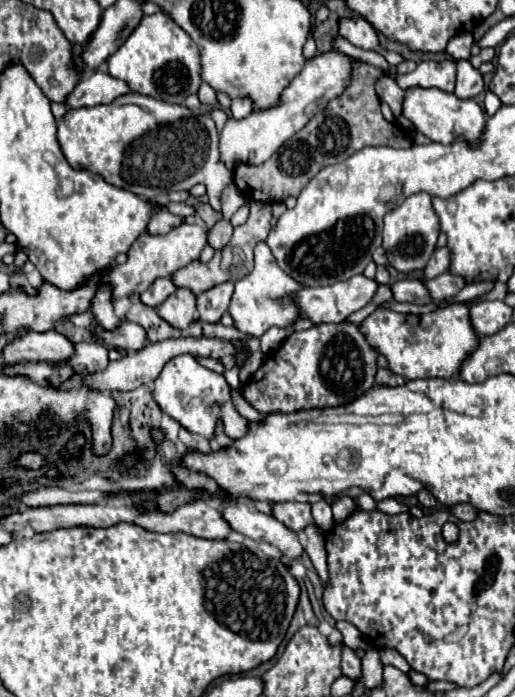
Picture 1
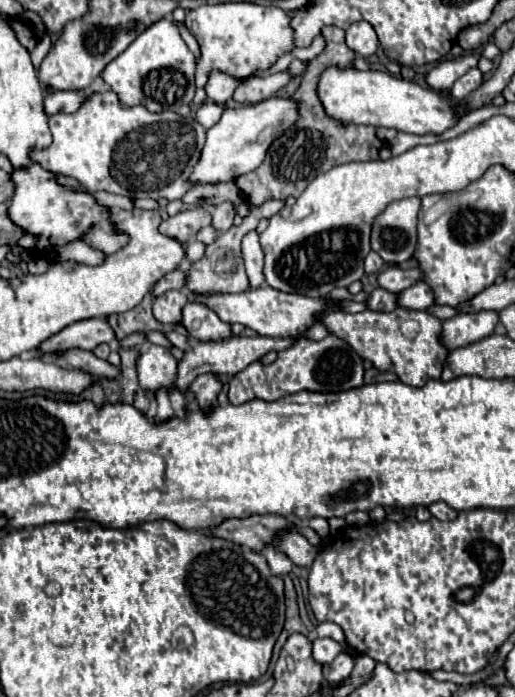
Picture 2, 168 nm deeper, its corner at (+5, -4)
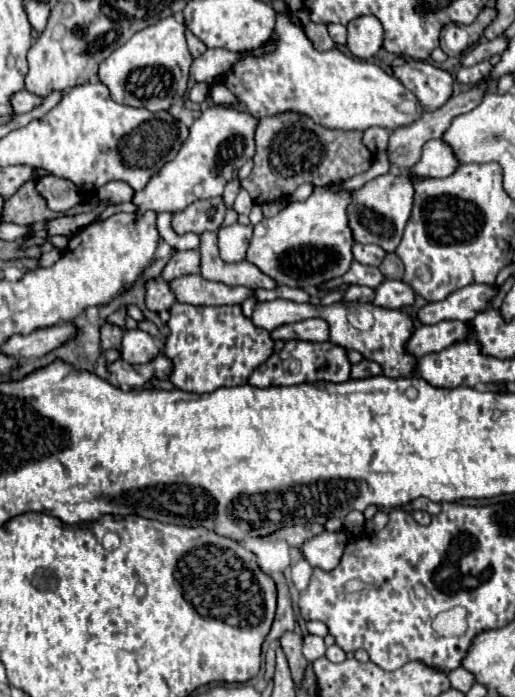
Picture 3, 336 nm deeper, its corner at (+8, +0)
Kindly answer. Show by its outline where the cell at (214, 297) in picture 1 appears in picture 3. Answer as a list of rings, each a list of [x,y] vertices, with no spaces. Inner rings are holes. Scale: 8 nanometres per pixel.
[[[176,302],[170,310],[170,336],[166,338],[166,356],[174,362],[174,372],[170,382],[186,392],[195,394],[210,393],[216,384],[244,384],[252,370],[260,366],[270,354],[274,342],[266,330],[260,330],[252,324],[252,320],[242,316],[240,306],[192,306]]]

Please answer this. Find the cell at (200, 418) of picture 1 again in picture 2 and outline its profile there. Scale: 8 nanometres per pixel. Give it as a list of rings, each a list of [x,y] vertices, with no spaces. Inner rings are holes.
[[[149,346],[147,352],[139,354],[137,358],[137,374],[139,386],[145,390],[159,390],[159,388],[173,388],[177,376],[177,360],[171,356],[167,348]]]

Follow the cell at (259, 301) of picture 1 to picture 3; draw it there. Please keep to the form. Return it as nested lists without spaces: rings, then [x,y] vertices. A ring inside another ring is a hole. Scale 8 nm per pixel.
[[[232,224],[218,230],[218,246],[224,262],[242,262],[246,260],[246,250],[252,240],[252,226]]]

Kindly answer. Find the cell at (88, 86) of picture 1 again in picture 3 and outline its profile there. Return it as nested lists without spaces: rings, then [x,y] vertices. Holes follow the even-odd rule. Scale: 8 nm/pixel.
[[[22,90],[22,92],[14,94],[14,98],[12,98],[12,106],[14,106],[14,112],[16,112],[16,114],[30,112],[30,110],[34,110],[36,106],[40,106],[42,102],[44,102],[42,96],[36,96],[36,94],[28,92],[28,90]]]

